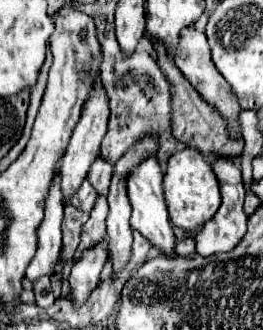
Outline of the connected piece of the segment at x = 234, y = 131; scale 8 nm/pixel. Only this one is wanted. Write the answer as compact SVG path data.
M187 27L179 33L179 43L175 47L175 65L189 79L189 83L201 93L201 97L207 97L207 101L211 101L211 105L215 105L219 109L219 113L223 115L227 125L231 125L231 135L241 137L239 123L237 123L237 115L241 113L239 103L235 101L235 97L231 97L231 89L227 89L227 81L223 81L223 77L219 77L215 65L211 65L211 49L207 45L205 33L195 31L193 27Z

